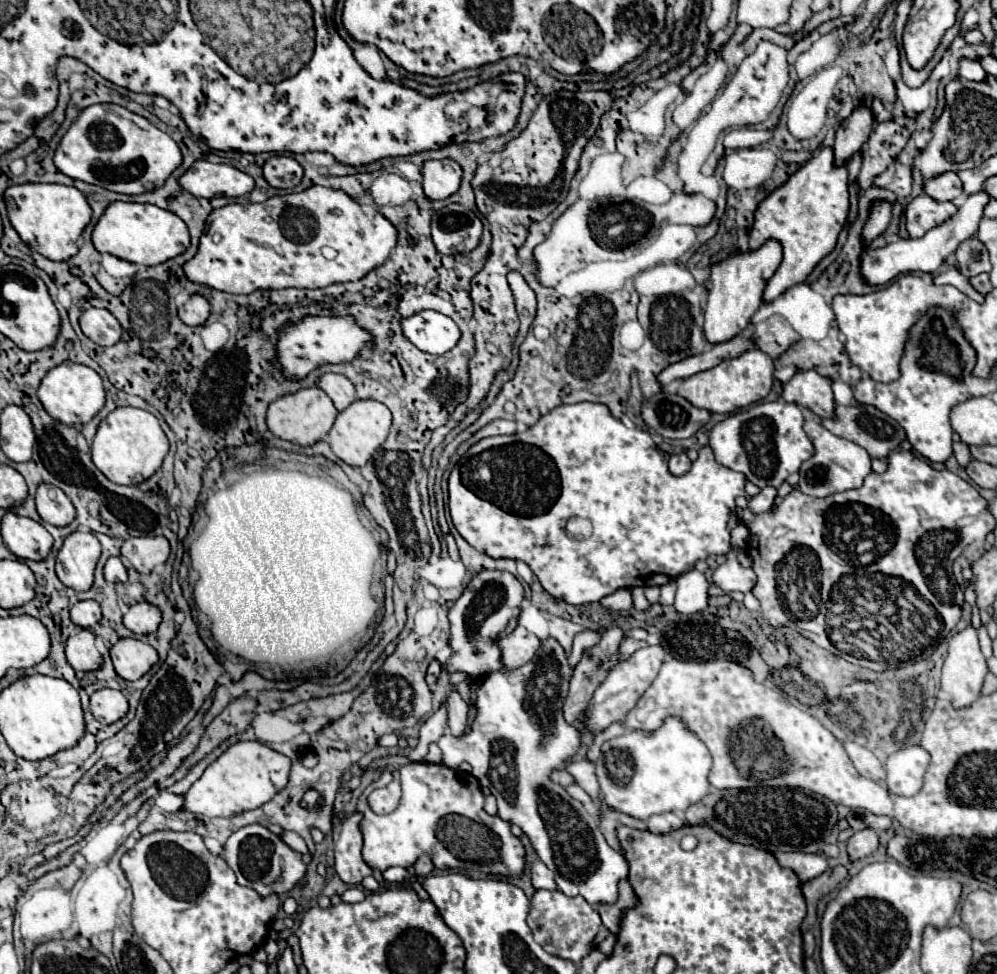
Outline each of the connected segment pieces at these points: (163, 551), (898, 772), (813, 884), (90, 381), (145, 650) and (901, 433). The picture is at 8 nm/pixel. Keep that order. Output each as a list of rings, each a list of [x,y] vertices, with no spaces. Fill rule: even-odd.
[[[161,536],[127,538],[121,546],[121,556],[125,556],[141,574],[149,574],[157,564],[163,564],[169,558],[169,552],[169,542]]]
[[[909,746],[893,752],[885,762],[887,788],[897,796],[913,796],[923,786],[923,774],[929,754],[921,746]]]
[[[835,866],[833,870],[825,870],[821,876],[817,876],[817,878],[813,878],[813,880],[809,880],[809,882],[805,882],[803,884],[803,896],[805,896],[805,900],[807,900],[807,916],[805,916],[805,920],[803,920],[803,924],[801,924],[801,928],[803,928],[803,932],[815,922],[815,918],[817,918],[817,900],[823,896],[823,894],[829,894],[841,880],[845,880],[847,878],[847,868],[845,866]]]
[[[61,362],[53,370],[49,370],[41,380],[37,396],[55,420],[69,426],[87,424],[105,406],[105,390],[101,376],[93,368],[75,362]]]
[[[119,638],[111,646],[111,660],[123,680],[139,680],[157,662],[157,650],[137,638]]]
[[[835,406],[835,418],[825,418],[823,426],[835,436],[859,444],[869,452],[871,458],[885,458],[889,452],[897,450],[899,444],[905,440],[905,430],[893,418],[873,406]]]

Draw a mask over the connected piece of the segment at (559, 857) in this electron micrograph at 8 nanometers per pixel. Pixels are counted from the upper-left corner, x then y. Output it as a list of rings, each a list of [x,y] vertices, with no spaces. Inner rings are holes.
[[[545,638],[541,642],[541,650],[537,656],[525,666],[513,672],[493,672],[483,676],[477,682],[477,716],[471,724],[471,732],[467,736],[444,734],[437,746],[443,752],[443,764],[449,768],[457,768],[461,762],[469,762],[473,766],[473,776],[487,786],[491,794],[497,798],[499,818],[509,824],[517,824],[523,834],[531,840],[537,856],[547,864],[547,868],[555,874],[557,888],[565,896],[583,896],[591,906],[599,902],[615,902],[617,900],[617,882],[627,878],[629,866],[623,854],[613,850],[603,834],[599,832],[599,822],[591,816],[581,802],[573,800],[563,786],[553,784],[549,774],[563,766],[579,748],[579,730],[569,726],[563,720],[561,706],[569,692],[571,668],[567,664],[567,654],[563,646],[555,638]]]

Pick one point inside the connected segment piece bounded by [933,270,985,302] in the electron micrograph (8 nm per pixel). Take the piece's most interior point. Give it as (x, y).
(955, 278)

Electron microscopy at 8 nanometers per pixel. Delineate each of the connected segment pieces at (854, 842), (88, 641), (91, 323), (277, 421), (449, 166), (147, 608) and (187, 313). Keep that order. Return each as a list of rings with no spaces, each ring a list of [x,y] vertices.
[[[859,830],[851,836],[851,840],[847,840],[847,852],[853,860],[873,854],[877,846],[879,846],[879,834],[875,830]]]
[[[77,628],[67,638],[65,656],[75,670],[97,670],[101,666],[101,654],[95,648],[95,634],[87,628]]]
[[[105,308],[85,310],[79,318],[79,324],[83,334],[97,342],[99,346],[113,346],[123,334],[123,328],[117,322],[117,318]]]
[[[311,386],[311,388],[297,390],[293,394],[283,394],[281,398],[273,400],[267,410],[267,426],[277,438],[295,442],[299,446],[311,446],[327,436],[337,414],[339,412],[333,406],[333,402],[329,402],[329,398],[325,398],[325,392],[317,386]]]
[[[427,160],[421,166],[423,190],[431,200],[445,200],[455,194],[461,182],[461,166],[453,160]]]
[[[137,602],[125,612],[123,624],[135,634],[149,634],[155,632],[161,624],[161,612],[149,602]]]
[[[193,294],[187,300],[187,304],[179,308],[179,318],[187,326],[201,326],[201,324],[205,324],[207,318],[209,318],[209,302],[203,296]]]

